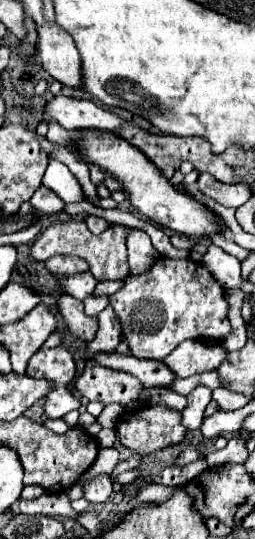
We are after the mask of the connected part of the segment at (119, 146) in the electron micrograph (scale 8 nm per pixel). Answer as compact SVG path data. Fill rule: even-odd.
M92 129L92 131L82 131L80 139L76 143L78 143L78 153L84 159L98 165L100 169L108 171L112 177L116 177L124 185L126 195L130 195L132 207L136 207L142 215L146 215L156 225L168 227L176 233L184 233L190 237L218 233L218 229L220 229L218 217L208 207L200 205L188 193L180 191L174 183L170 183L166 177L162 177L162 173L156 169L156 165L150 163L144 157L144 153L140 153L140 149L128 145L118 135Z

